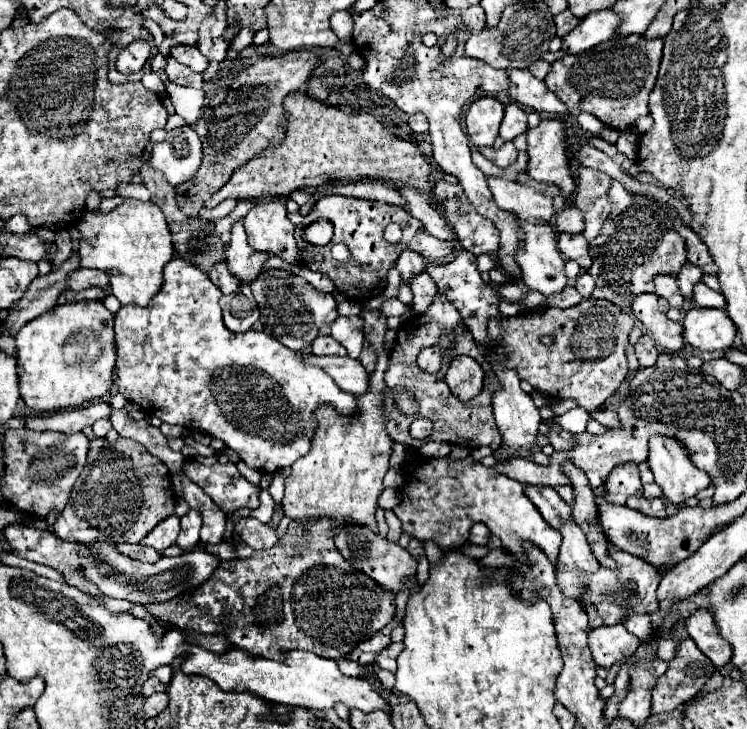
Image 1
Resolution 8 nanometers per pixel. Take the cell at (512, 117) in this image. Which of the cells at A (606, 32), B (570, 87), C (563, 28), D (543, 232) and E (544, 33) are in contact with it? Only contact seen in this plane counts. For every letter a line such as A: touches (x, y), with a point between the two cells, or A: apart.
A: apart
B: apart
C: apart
D: apart
E: apart

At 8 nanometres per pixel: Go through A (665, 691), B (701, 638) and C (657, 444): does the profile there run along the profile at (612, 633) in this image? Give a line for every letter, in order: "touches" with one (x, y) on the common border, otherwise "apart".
A: apart
B: apart
C: apart

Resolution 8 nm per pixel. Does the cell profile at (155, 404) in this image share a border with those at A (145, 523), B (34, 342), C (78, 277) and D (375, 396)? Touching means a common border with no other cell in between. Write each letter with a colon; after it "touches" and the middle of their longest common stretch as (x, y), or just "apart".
A: apart
B: touches (114, 348)
C: apart
D: touches (315, 422)

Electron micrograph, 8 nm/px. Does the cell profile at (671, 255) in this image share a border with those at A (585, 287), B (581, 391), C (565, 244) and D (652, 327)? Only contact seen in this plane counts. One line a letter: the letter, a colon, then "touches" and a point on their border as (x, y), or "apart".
A: touches (593, 279)
B: touches (609, 301)
C: touches (591, 255)
D: touches (642, 293)

